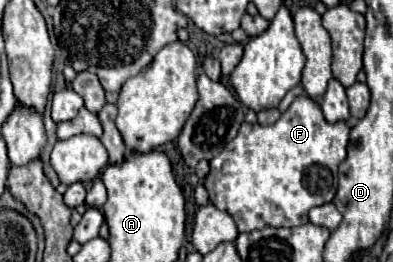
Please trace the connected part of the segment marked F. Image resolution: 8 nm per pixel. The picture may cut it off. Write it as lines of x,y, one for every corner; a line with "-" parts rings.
300,95
294,99
294,103
282,113
282,117
272,123
272,125
258,125
258,123
242,123
238,135
226,143
226,147
222,149
220,155
216,155
212,161
210,161
210,173
208,177
204,179
204,187
208,189
208,195
210,195
210,203
216,205
220,211
226,211
234,221
236,221
236,227
240,233
250,233
254,229
264,229
264,227
298,227
304,225
308,221
308,211
312,207
318,207
318,205
326,205
334,199
336,195
336,189
338,189
338,165
346,159
346,145
348,145
348,133
350,133
350,127
346,123
328,123
318,107
318,103
314,103
308,95

